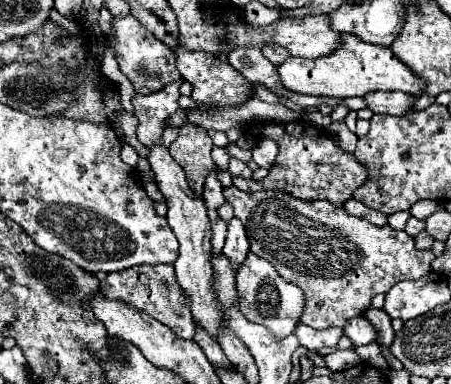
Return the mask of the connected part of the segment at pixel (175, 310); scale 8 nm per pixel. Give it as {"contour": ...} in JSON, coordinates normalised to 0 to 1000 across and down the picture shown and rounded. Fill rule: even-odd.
{"contour":[[[315,688],[315,693],[297,693],[288,703],[266,703],[266,708],[239,714],[239,724],[231,734],[222,734],[222,745],[231,745],[226,766],[235,766],[235,776],[271,781],[271,786],[297,797],[302,807],[333,818],[350,839],[377,849],[386,859],[386,870],[395,870],[395,880],[412,880],[412,885],[430,880],[435,849],[430,849],[430,833],[421,828],[421,776],[395,745],[381,688],[341,688],[341,693]]]}

